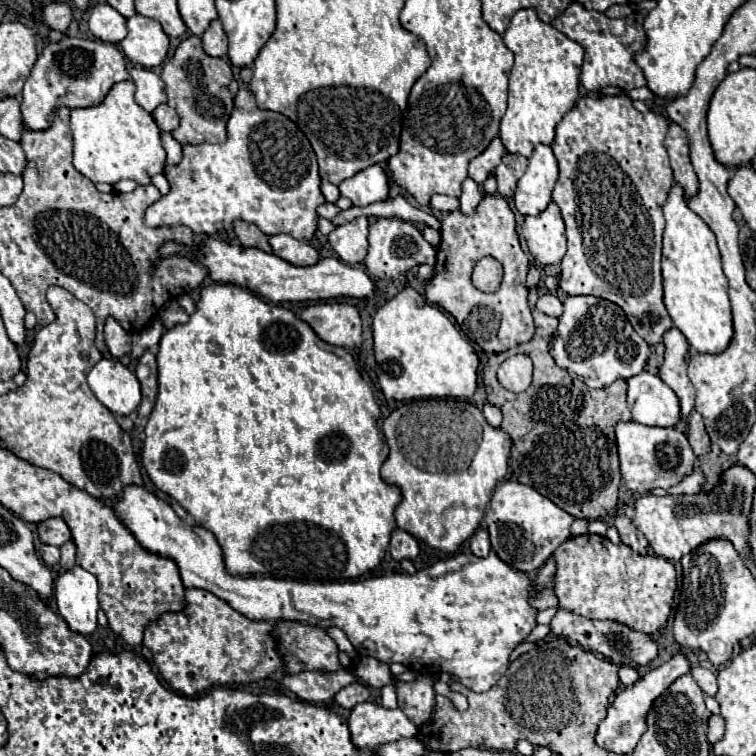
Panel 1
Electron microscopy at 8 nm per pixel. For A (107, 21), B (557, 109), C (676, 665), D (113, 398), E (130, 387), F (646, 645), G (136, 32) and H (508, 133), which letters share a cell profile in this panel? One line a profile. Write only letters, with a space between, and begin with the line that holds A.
A
B H
C
D E
F
G

